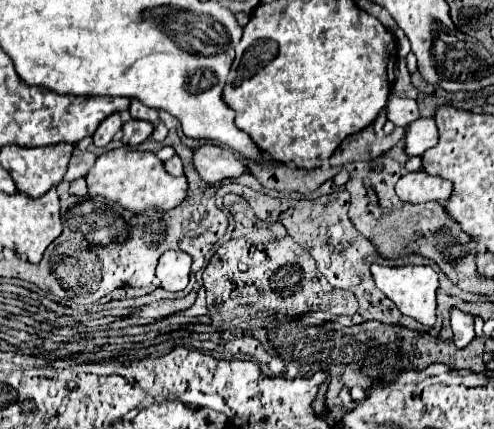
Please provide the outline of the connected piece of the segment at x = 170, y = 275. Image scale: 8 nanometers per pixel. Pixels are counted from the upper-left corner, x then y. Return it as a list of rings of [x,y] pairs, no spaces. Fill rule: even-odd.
[[[166,251],[156,267],[156,277],[166,291],[182,291],[190,279],[192,257],[184,251]]]

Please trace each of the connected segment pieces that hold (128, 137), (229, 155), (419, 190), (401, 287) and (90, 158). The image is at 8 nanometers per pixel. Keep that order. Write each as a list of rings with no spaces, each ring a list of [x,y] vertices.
[[[128,119],[124,125],[122,125],[122,143],[124,145],[130,145],[130,147],[136,147],[140,143],[144,143],[150,133],[152,133],[154,125],[148,123],[148,121],[138,121],[138,119]]]
[[[202,145],[200,149],[196,149],[194,167],[208,183],[236,179],[246,171],[246,165],[236,157],[234,151],[218,145]]]
[[[416,171],[400,177],[400,181],[396,183],[396,193],[402,201],[408,203],[426,203],[426,201],[444,203],[452,193],[452,183],[442,177]]]
[[[374,263],[372,265],[372,277],[376,287],[390,297],[390,301],[396,303],[396,307],[400,309],[400,313],[416,319],[418,323],[426,325],[426,327],[434,327],[436,323],[436,289],[438,289],[438,275],[432,267],[416,267],[416,265],[408,265],[408,267],[384,267]]]
[[[74,149],[64,179],[66,179],[66,181],[76,181],[76,179],[80,179],[80,177],[86,177],[86,175],[88,175],[88,169],[92,169],[94,161],[96,161],[96,155],[94,155],[94,153],[90,153],[90,151],[84,151],[84,153],[82,153],[82,151]]]

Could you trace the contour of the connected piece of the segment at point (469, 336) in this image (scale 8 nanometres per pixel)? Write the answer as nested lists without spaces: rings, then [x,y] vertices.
[[[454,309],[450,313],[450,321],[452,321],[452,331],[454,331],[454,345],[458,349],[464,349],[476,337],[476,333],[474,333],[474,317]]]

